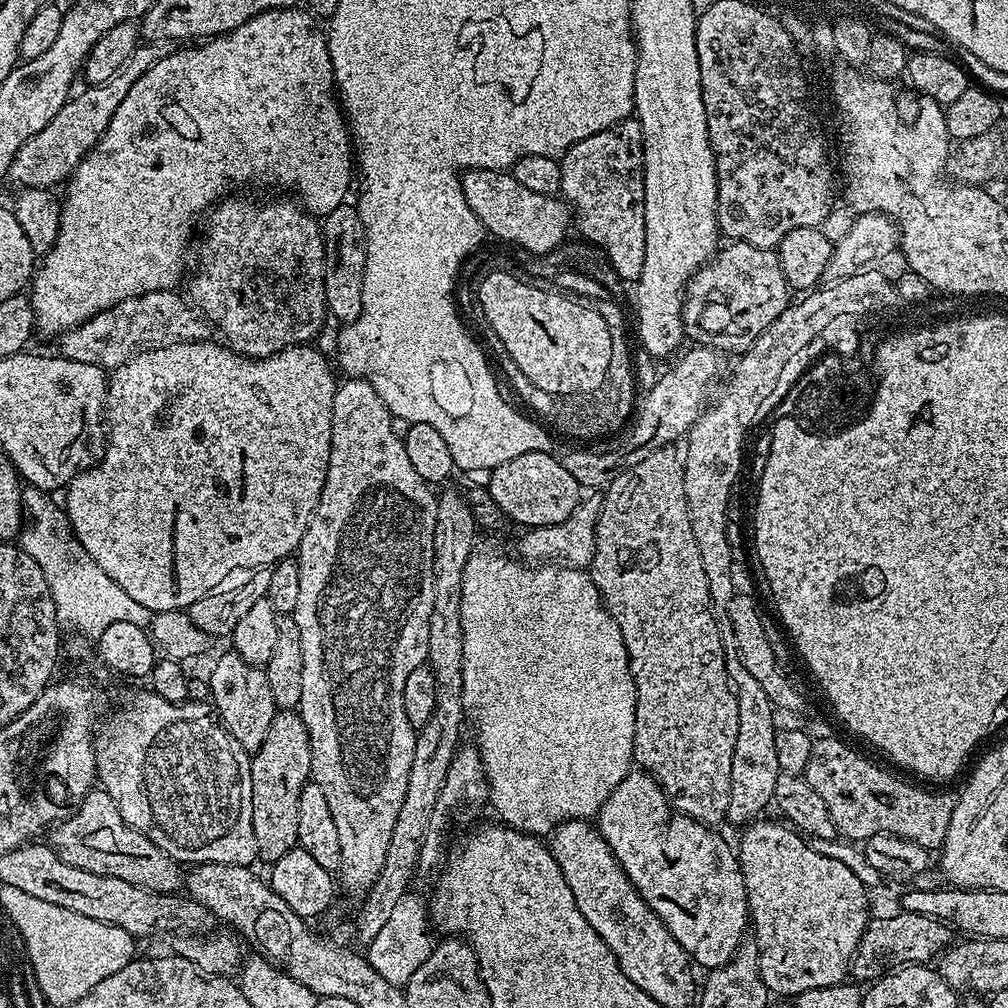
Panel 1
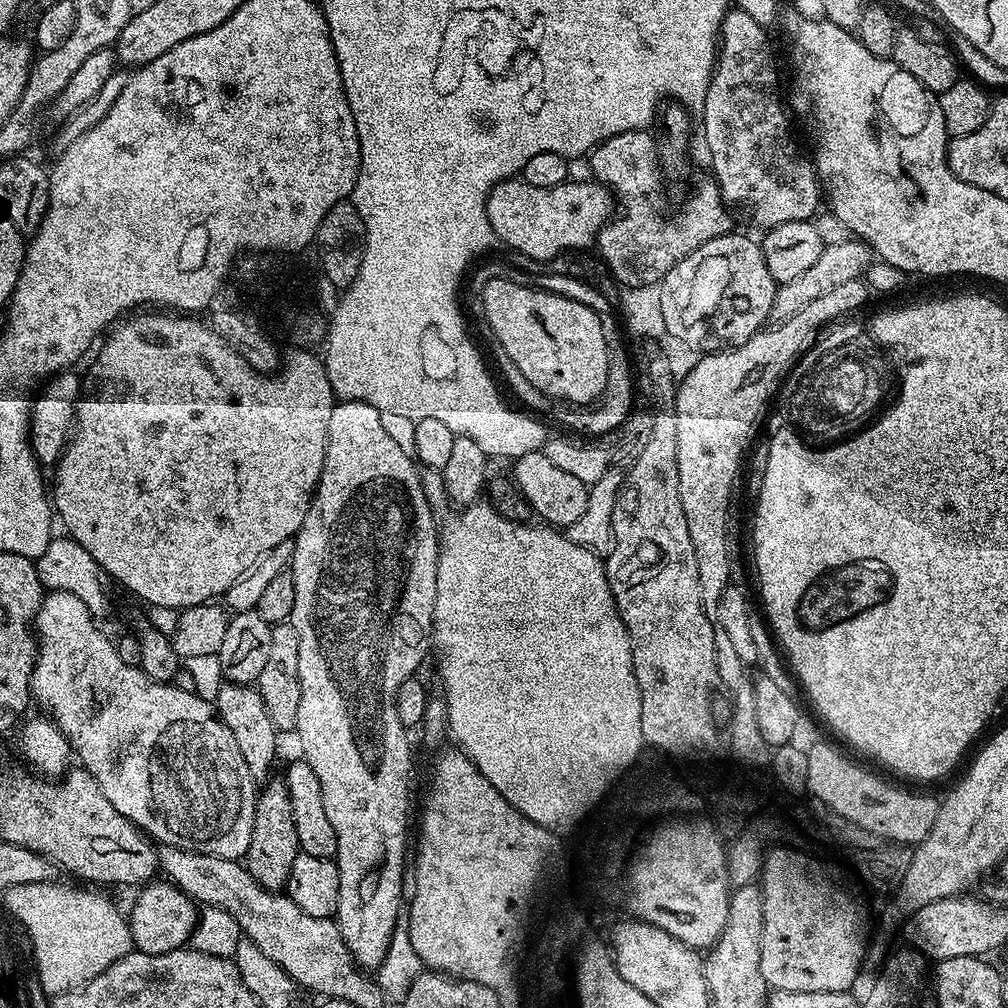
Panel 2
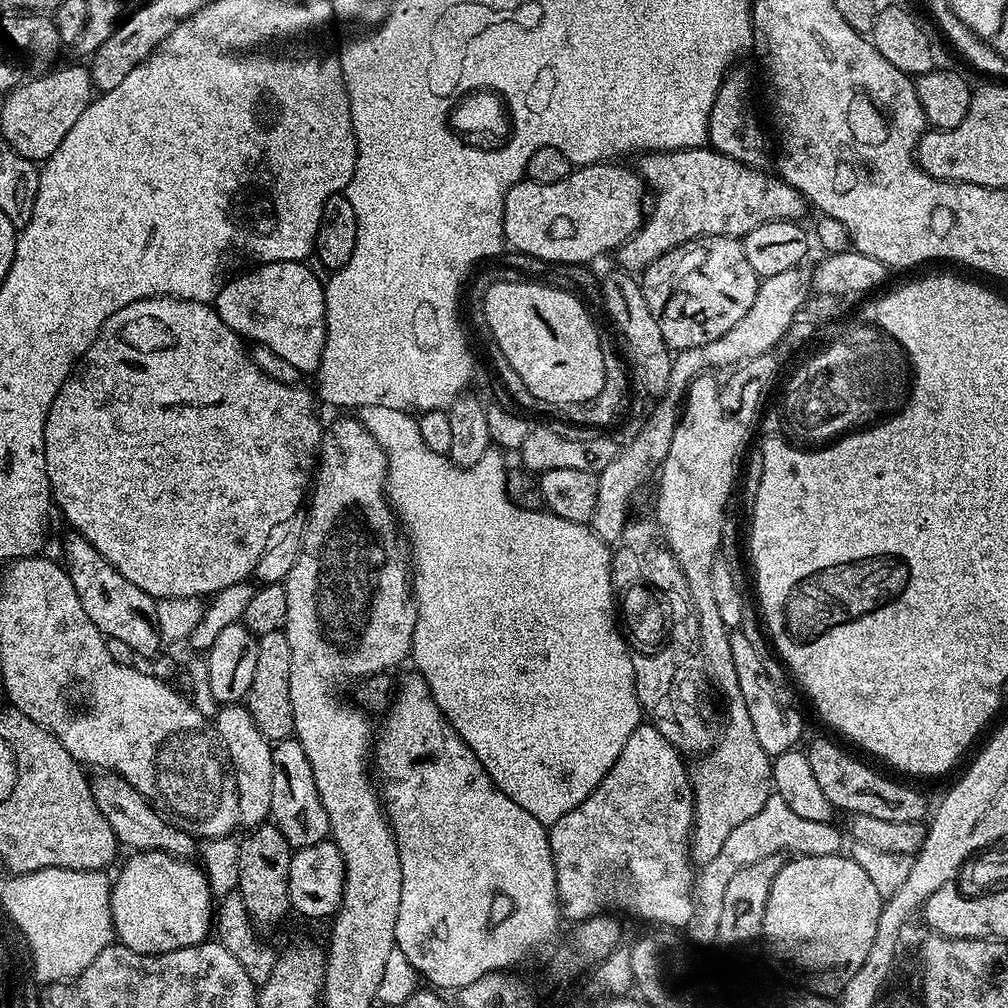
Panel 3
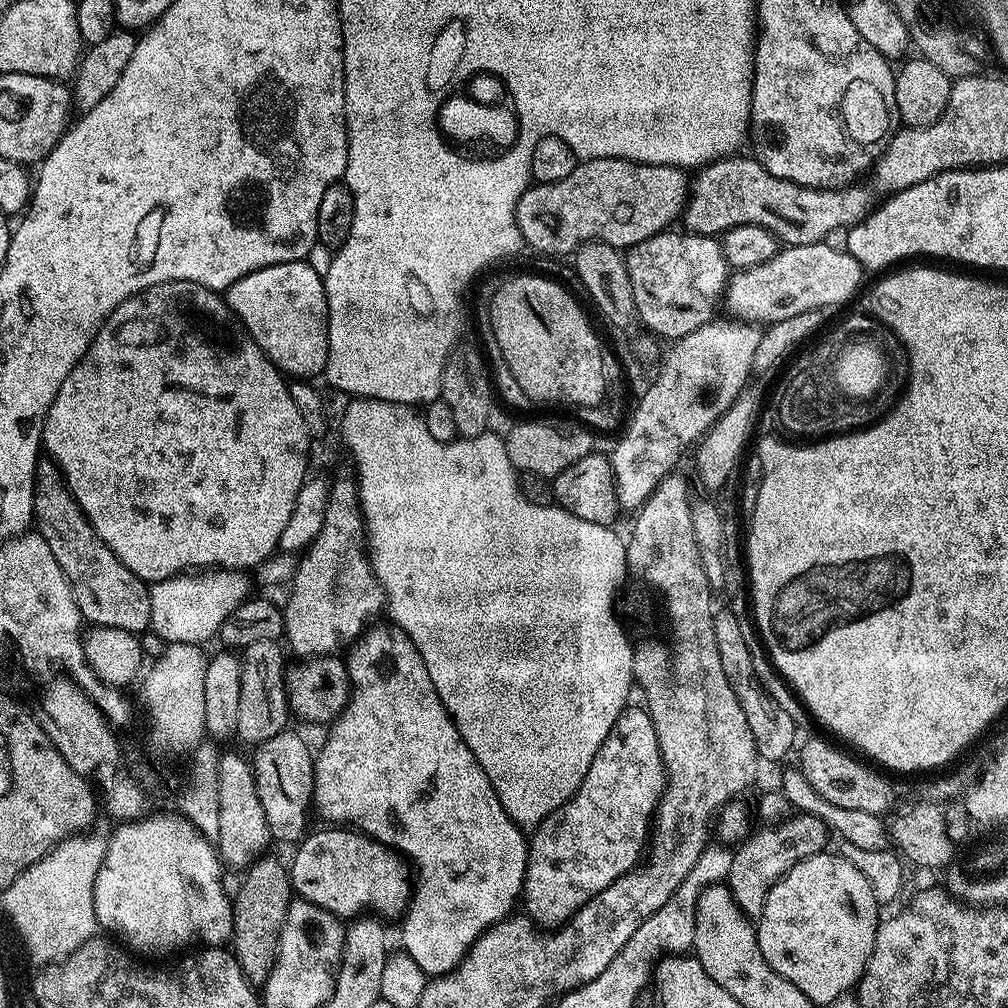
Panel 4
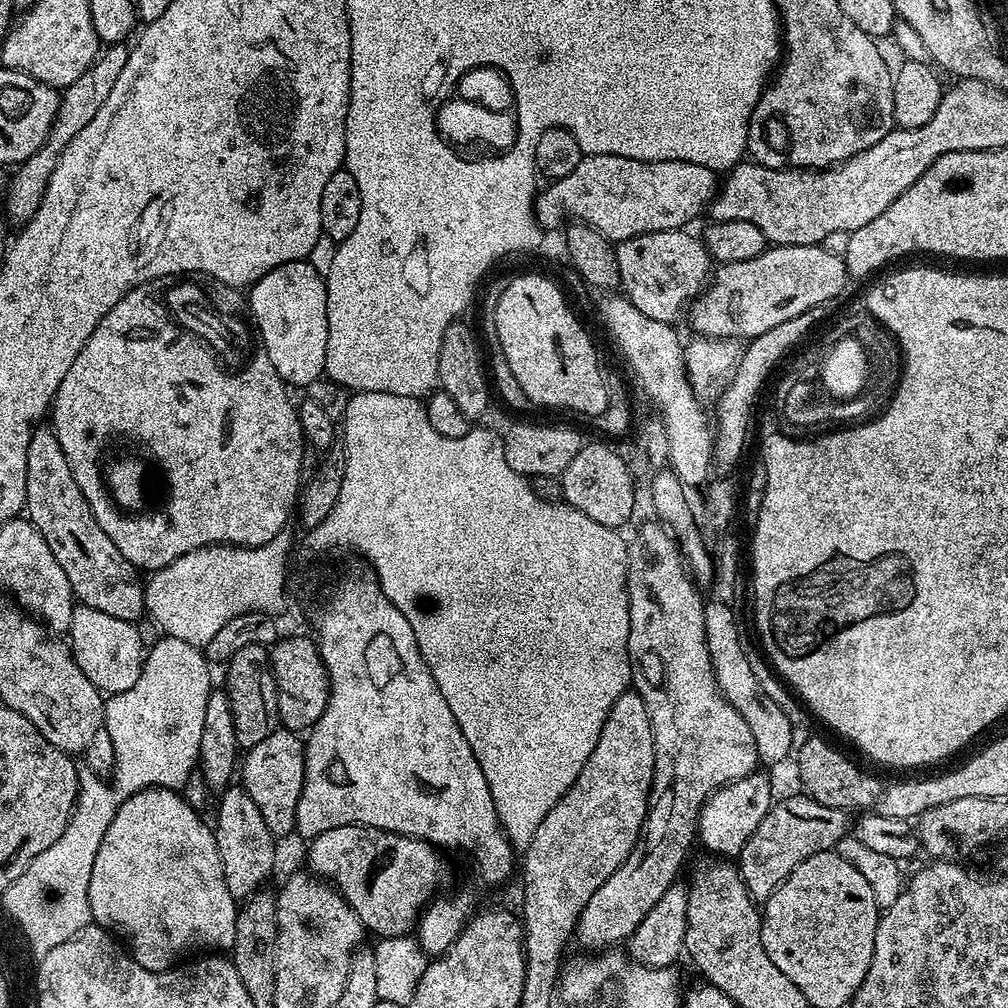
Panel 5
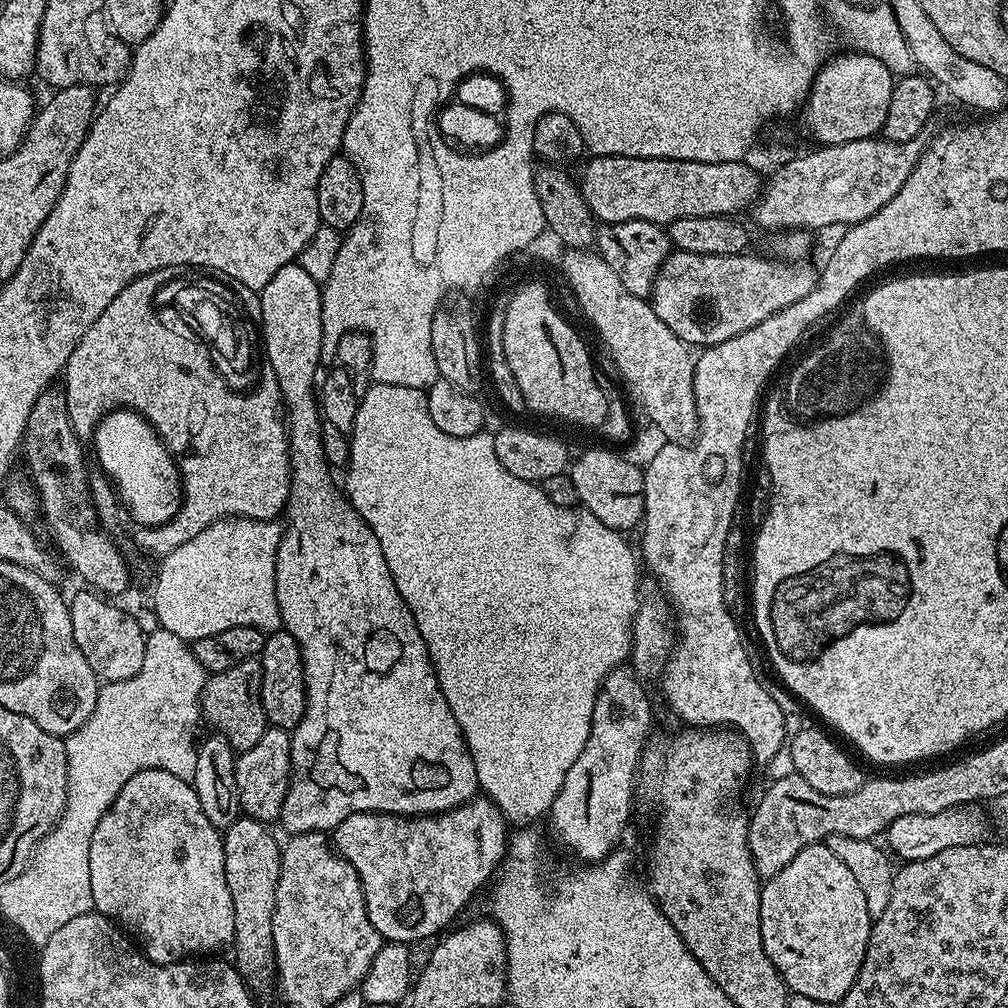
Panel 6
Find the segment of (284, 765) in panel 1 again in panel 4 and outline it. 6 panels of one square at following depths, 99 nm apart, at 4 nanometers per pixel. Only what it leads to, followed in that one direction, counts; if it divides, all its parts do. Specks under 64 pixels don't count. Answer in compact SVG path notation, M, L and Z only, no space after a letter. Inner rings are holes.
M261 855L247 865L245 872L248 873L241 878L240 889L232 900L230 948L248 983L253 986L264 985L270 978L270 970L274 970L282 926L294 899L290 872L285 861L283 864L282 861L268 855Z

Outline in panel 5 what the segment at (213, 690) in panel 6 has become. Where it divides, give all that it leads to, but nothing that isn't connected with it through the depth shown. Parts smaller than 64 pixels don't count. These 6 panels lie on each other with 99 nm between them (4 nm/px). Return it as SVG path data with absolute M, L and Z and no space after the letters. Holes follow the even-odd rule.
M245 646L243 650L238 650L238 654L234 654L226 664L228 668L226 691L232 707L232 716L236 720L236 741L244 750L258 746L262 738L271 734L274 730L274 722L279 721L280 718L276 683L272 677L272 664L268 661L268 654L268 648Z

